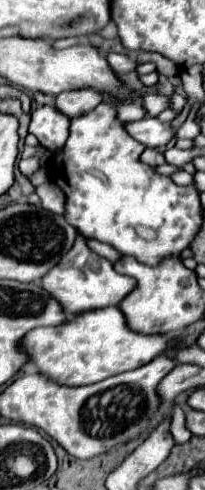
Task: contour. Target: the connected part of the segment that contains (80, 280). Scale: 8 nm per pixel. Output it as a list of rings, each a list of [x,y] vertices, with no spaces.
[[[78,234],[74,248],[64,256],[64,260],[60,264],[56,264],[40,280],[40,284],[44,290],[48,290],[52,296],[56,296],[60,300],[60,304],[68,316],[78,316],[82,312],[90,312],[90,310],[98,310],[98,308],[106,308],[106,306],[118,306],[122,302],[122,298],[126,298],[134,290],[136,280],[130,276],[118,274],[114,270],[112,262],[94,254],[86,246],[86,238]]]

